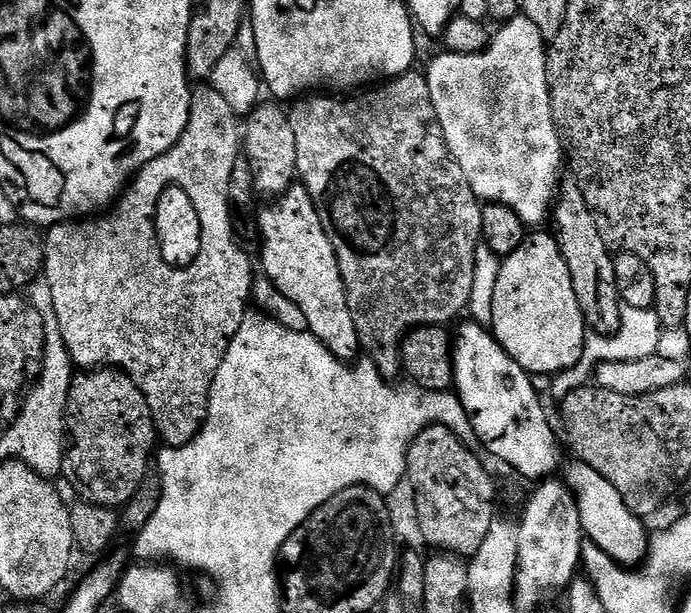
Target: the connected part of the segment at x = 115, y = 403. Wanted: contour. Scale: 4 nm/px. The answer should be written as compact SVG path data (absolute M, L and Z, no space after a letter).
M114 368L84 370L73 375L66 432L70 443L64 450L62 476L76 487L80 495L77 497L113 510L125 505L144 476L149 475L148 459L153 459L158 444L156 419L134 381Z

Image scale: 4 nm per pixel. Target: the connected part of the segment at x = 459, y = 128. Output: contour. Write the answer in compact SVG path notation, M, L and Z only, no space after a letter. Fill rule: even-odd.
M521 14L509 24L499 25L488 45L478 54L463 56L445 51L443 55L433 58L432 65L426 68L426 75L430 86L430 102L434 102L436 117L453 160L462 166L462 174L466 174L477 200L501 204L514 210L525 226L543 225L540 223L549 219L562 179L562 141L552 117L552 95L548 89L548 49L544 36L538 26L534 26L534 22Z

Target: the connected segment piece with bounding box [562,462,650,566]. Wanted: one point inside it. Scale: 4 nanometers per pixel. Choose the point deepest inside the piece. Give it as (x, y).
(607, 521)

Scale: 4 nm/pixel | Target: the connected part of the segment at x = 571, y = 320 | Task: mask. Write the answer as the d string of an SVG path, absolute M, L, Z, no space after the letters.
M536 230L533 234L525 235L524 244L518 246L518 250L514 250L514 254L503 257L500 269L498 270L498 282L494 286L494 306L492 307L492 322L490 331L496 337L496 341L506 350L506 354L510 354L510 358L514 358L514 362L518 366L525 368L529 374L537 374L536 372L564 372L567 368L572 368L584 356L584 332L586 333L586 325L584 315L578 306L578 298L574 294L574 282L570 282L570 266L566 266L566 258L562 258L562 250L558 246L555 235L551 231L540 232L544 230Z

